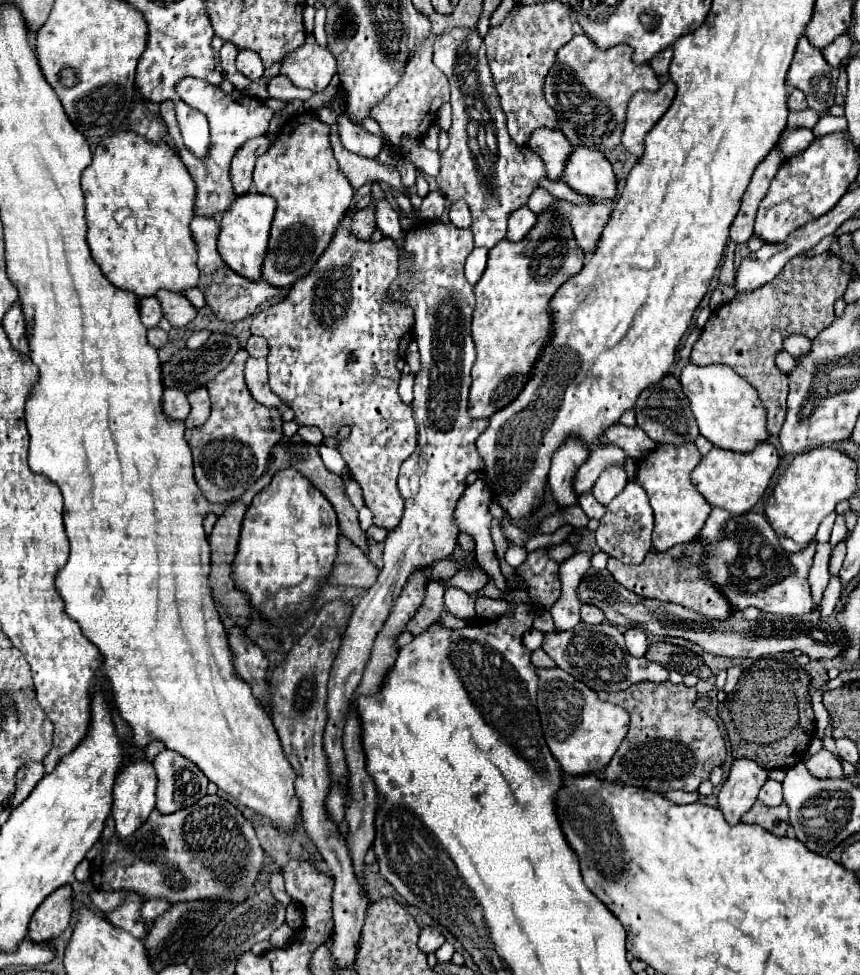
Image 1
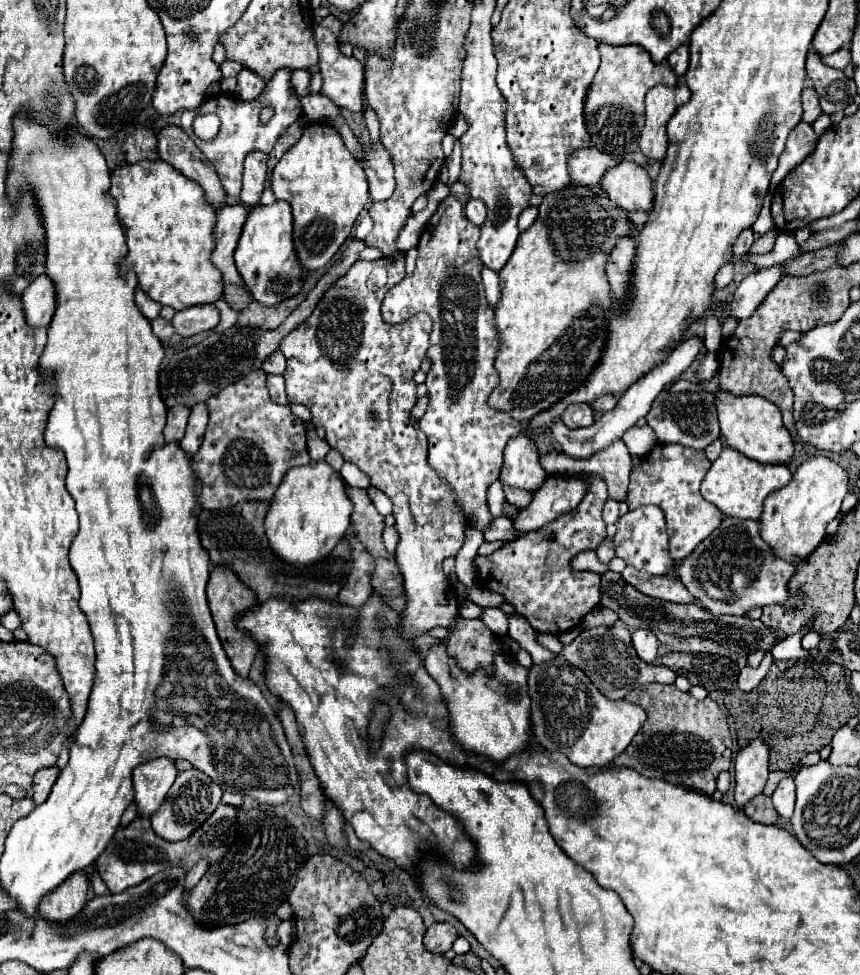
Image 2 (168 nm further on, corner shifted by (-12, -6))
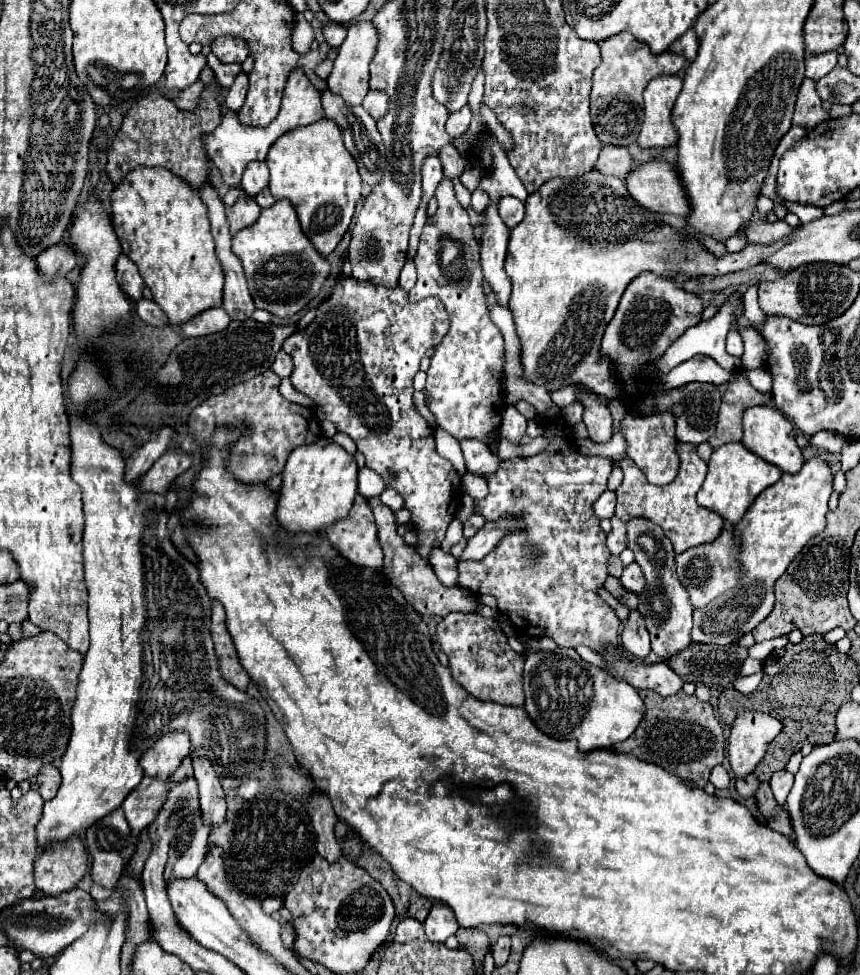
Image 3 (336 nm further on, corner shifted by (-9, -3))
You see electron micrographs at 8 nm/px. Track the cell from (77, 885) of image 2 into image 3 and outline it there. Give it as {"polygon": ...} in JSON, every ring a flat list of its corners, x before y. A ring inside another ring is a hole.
{"polygon":[[71,836,65,842,51,842,35,860,35,886,57,896,75,888,87,870,87,852,81,838]]}

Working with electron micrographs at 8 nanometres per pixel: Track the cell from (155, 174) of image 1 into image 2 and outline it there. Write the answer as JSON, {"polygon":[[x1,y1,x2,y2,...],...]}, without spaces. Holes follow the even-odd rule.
{"polygon":[[162,159,138,161,134,165,124,163,112,171,110,197,116,201,116,215,126,235,128,257,120,265,120,273,126,275,128,269,136,273,138,285,158,303,170,305,176,311,200,303,214,303,222,297,220,271,212,267,212,229,216,223,216,213,206,201,206,193,196,181,184,177,178,169]]}

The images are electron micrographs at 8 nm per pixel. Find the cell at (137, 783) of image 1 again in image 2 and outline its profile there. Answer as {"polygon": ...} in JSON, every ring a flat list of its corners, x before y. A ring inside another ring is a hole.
{"polygon":[[168,757,152,759,134,769,132,783,134,783,134,803,138,809,138,817,152,817,158,811,176,775,178,771,174,767,174,761]]}

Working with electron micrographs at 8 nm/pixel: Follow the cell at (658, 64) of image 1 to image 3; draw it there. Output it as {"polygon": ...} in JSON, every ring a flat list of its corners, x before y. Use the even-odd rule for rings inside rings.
{"polygon":[[689,28,689,32,685,32,685,36,677,38,675,44,671,44,669,48,671,52,677,52,681,56,685,56,687,60,695,60,697,50,699,50,699,42,697,42,697,34,693,28]]}

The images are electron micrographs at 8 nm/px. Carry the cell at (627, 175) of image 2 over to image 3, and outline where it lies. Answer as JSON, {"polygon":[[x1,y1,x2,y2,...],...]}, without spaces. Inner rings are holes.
{"polygon":[[655,160,641,164,625,180,629,194,647,210,689,216,691,206,675,164]]}

